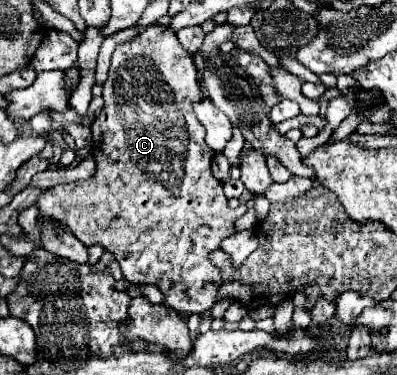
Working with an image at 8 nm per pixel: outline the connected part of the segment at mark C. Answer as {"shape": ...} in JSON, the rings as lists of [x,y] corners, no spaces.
{"shape":[[[152,24],[140,36],[136,36],[132,42],[128,42],[124,46],[118,46],[114,50],[112,66],[110,66],[108,80],[104,82],[102,98],[104,98],[104,108],[102,108],[100,116],[92,122],[92,156],[94,156],[96,166],[98,166],[96,176],[92,176],[88,180],[82,180],[82,182],[74,182],[74,184],[60,184],[60,186],[54,186],[54,188],[46,190],[38,198],[40,214],[42,216],[60,216],[62,222],[66,224],[66,230],[70,234],[74,234],[76,238],[80,238],[80,242],[104,246],[108,252],[114,254],[114,260],[120,264],[122,274],[130,284],[156,284],[166,294],[166,304],[172,306],[174,310],[184,312],[184,314],[208,312],[216,304],[218,288],[220,288],[220,282],[222,282],[220,270],[216,270],[216,266],[212,264],[210,254],[220,248],[220,242],[226,236],[234,234],[234,222],[238,220],[238,216],[242,212],[232,210],[228,206],[228,200],[222,192],[222,182],[218,182],[210,172],[210,160],[212,160],[214,152],[204,140],[204,126],[200,126],[196,114],[192,114],[192,104],[196,104],[198,98],[204,98],[204,92],[202,92],[202,88],[198,84],[198,76],[196,76],[196,66],[194,66],[190,54],[180,46],[174,32]]]}

